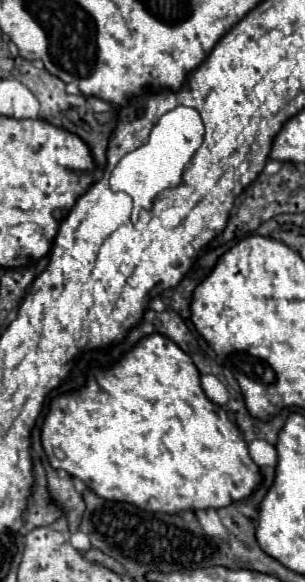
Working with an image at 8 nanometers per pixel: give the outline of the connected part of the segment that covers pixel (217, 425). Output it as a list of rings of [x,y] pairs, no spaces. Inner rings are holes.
[[[154,333],[150,337],[144,337],[130,353],[124,355],[124,359],[110,367],[110,369],[92,369],[94,379],[92,383],[88,383],[82,391],[72,393],[72,395],[60,395],[52,401],[50,411],[46,415],[46,421],[42,425],[42,447],[46,447],[46,455],[50,459],[50,465],[54,469],[64,469],[68,475],[82,479],[96,495],[108,499],[108,501],[122,501],[122,503],[130,503],[138,509],[144,511],[152,511],[152,513],[168,513],[168,515],[176,515],[176,513],[186,513],[190,511],[204,511],[204,509],[222,509],[228,507],[236,501],[244,501],[248,499],[262,483],[262,475],[258,465],[250,459],[248,455],[248,445],[240,433],[240,429],[228,419],[226,411],[222,407],[218,407],[216,403],[212,403],[202,387],[200,387],[200,373],[196,369],[196,365],[192,363],[192,359],[170,339],[162,337],[160,333]],[[56,451],[64,453],[64,459],[56,457]]]

